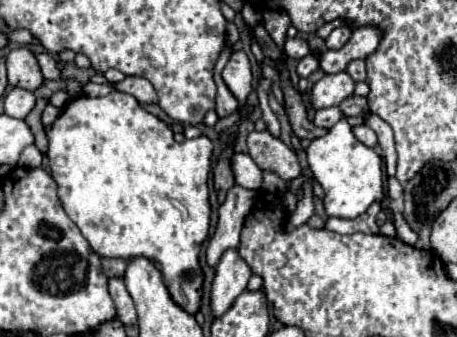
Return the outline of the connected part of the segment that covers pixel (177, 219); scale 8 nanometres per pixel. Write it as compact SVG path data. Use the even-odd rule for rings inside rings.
M118 90L100 98L78 96L70 100L46 130L46 136L52 178L58 184L62 206L92 250L108 258L150 258L158 270L162 270L174 302L186 312L196 314L204 280L198 254L210 226L208 168L214 160L212 140L208 136L198 136L178 144L166 122L144 110L132 94Z

